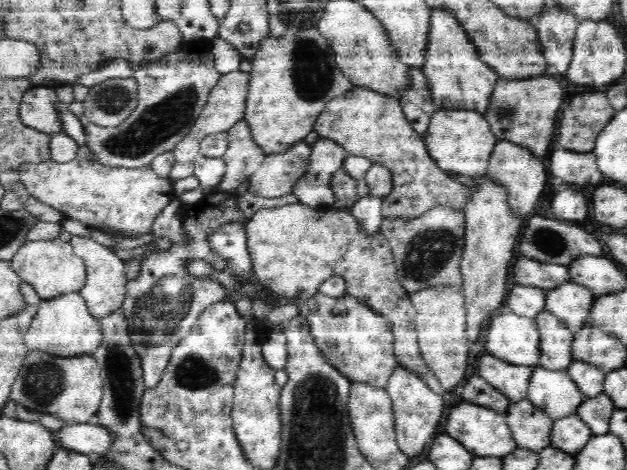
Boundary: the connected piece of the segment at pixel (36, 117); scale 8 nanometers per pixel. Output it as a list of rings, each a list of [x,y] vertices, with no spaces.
[[[34,86],[23,93],[18,117],[21,123],[51,134],[63,131],[56,111],[57,96],[54,87]]]

